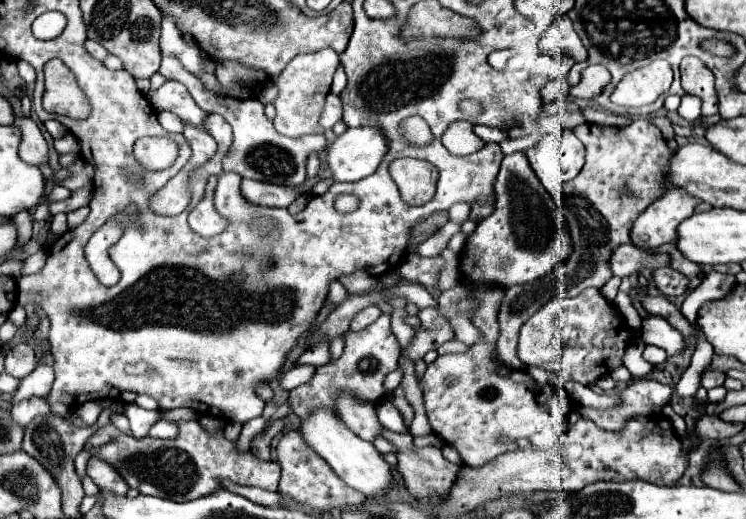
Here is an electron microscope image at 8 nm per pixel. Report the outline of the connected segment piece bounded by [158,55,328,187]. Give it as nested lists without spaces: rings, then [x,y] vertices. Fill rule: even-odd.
[[[162,55],[162,65],[158,69],[158,73],[162,73],[166,79],[176,79],[180,83],[184,83],[190,91],[190,95],[194,97],[194,101],[206,111],[206,113],[220,113],[234,131],[234,141],[232,147],[228,151],[228,155],[224,157],[224,171],[232,171],[238,173],[246,179],[258,179],[258,181],[266,181],[266,183],[274,183],[274,185],[292,185],[298,187],[306,181],[306,161],[310,155],[318,155],[326,149],[326,139],[324,135],[306,135],[306,137],[298,137],[298,139],[290,139],[280,135],[272,121],[264,115],[264,105],[258,99],[248,99],[248,101],[238,101],[232,97],[218,97],[210,91],[206,91],[202,87],[202,83],[188,71],[184,71],[184,67],[172,57],[172,55]]]

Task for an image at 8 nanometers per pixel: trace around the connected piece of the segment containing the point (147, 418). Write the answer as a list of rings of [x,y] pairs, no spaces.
[[[128,403],[126,409],[124,409],[124,415],[130,419],[130,427],[132,427],[132,437],[134,439],[146,437],[150,427],[158,421],[158,411],[142,409],[136,403]]]

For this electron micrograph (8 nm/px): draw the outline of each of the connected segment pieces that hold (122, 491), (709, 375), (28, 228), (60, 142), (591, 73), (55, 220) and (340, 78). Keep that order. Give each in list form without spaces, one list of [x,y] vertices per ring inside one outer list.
[[[92,457],[88,461],[88,475],[94,479],[94,483],[100,489],[108,489],[118,495],[126,495],[130,489],[128,483],[122,479],[122,475],[118,475],[118,471],[114,471],[114,465],[108,465],[100,457]]]
[[[708,370],[704,373],[701,385],[707,390],[722,386],[726,380],[726,374],[718,370]]]
[[[22,211],[22,213],[14,215],[12,219],[18,227],[18,243],[20,245],[28,243],[30,237],[32,237],[32,215],[30,215],[30,211]]]
[[[68,133],[62,139],[56,139],[54,147],[56,147],[56,151],[60,155],[64,155],[64,153],[80,153],[80,143],[78,143],[78,139],[72,133]]]
[[[590,65],[582,71],[582,79],[576,87],[571,87],[569,94],[572,97],[592,99],[604,91],[604,87],[610,83],[610,73],[602,65]]]
[[[58,213],[52,216],[50,228],[54,234],[58,236],[63,235],[68,230],[66,215],[60,215]]]
[[[339,65],[333,77],[330,92],[339,95],[346,87],[346,84],[347,84],[346,74],[344,72],[342,65]]]

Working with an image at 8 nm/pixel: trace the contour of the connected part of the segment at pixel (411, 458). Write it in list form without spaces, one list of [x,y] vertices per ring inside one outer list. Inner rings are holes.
[[[384,431],[384,437],[398,447],[398,471],[402,473],[402,477],[404,477],[404,481],[408,485],[408,491],[418,501],[428,503],[434,497],[446,497],[450,493],[452,483],[456,481],[456,475],[462,469],[460,465],[454,465],[454,463],[446,461],[438,447],[424,447],[424,449],[414,447],[410,433],[398,435],[398,433],[392,433],[392,431]]]

